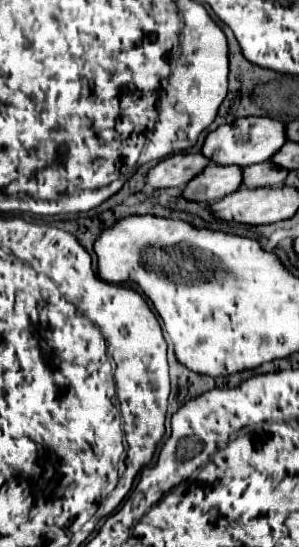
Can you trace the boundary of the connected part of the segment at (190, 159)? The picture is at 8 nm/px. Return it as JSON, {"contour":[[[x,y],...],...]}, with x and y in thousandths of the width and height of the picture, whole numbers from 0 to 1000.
{"contour":[[[582,282],[555,293],[542,293],[522,307],[508,307],[495,314],[488,333],[508,344],[609,344],[615,336],[629,336],[642,325],[656,325],[656,318],[669,318],[669,311],[682,311],[682,303],[716,300],[702,289],[689,293],[682,282]]]}

